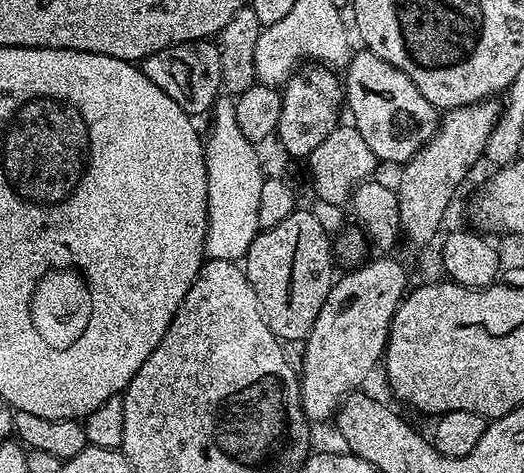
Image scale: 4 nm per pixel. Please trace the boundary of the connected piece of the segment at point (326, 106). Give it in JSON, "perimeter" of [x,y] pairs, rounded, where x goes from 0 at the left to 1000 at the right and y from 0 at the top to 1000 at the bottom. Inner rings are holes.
{"perimeter":[[[580,133],[567,144],[552,171],[542,173],[534,207],[538,209],[538,243],[531,252],[525,288],[529,292],[534,290],[536,311],[542,313],[553,330],[584,336],[594,328],[594,321],[615,302],[615,294],[620,294],[622,285],[637,277],[637,273],[651,262],[653,249],[649,249],[649,230],[653,239],[653,224],[660,214],[651,165],[622,137]]]}

